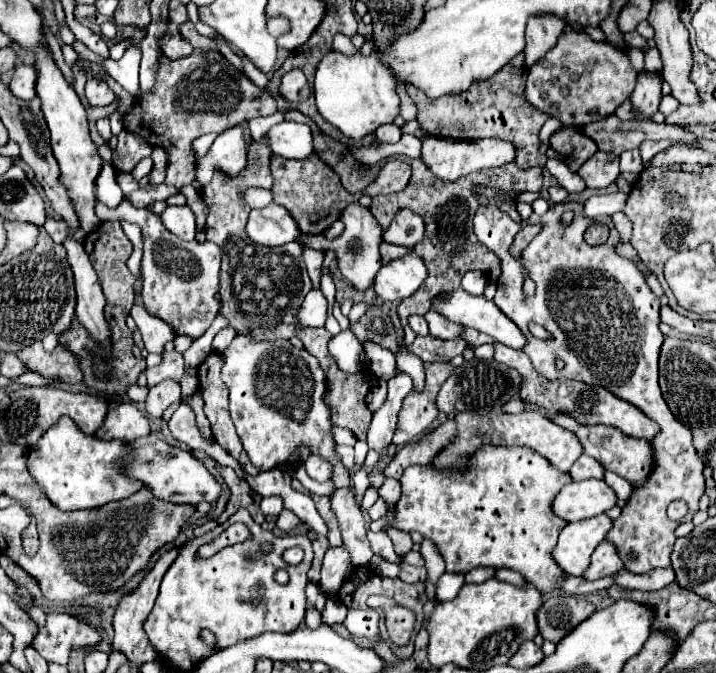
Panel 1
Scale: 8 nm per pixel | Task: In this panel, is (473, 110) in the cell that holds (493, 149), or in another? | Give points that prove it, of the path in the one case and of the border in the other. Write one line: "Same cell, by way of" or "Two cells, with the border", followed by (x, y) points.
Two cells, with the border (427, 135), (460, 141), (482, 140), (485, 138), (506, 140), (515, 147), (514, 161)

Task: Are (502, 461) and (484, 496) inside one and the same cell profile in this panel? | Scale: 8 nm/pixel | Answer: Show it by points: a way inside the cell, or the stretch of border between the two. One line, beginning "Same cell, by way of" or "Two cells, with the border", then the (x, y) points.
Same cell, by way of (495, 480)

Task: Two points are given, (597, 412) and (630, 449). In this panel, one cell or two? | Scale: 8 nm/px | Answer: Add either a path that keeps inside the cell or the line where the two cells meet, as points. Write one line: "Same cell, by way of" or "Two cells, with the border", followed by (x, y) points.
Two cells, with the border (551, 414), (562, 412), (569, 414), (569, 416), (572, 416), (582, 425), (613, 427), (621, 431), (622, 435), (626, 437), (650, 441)

